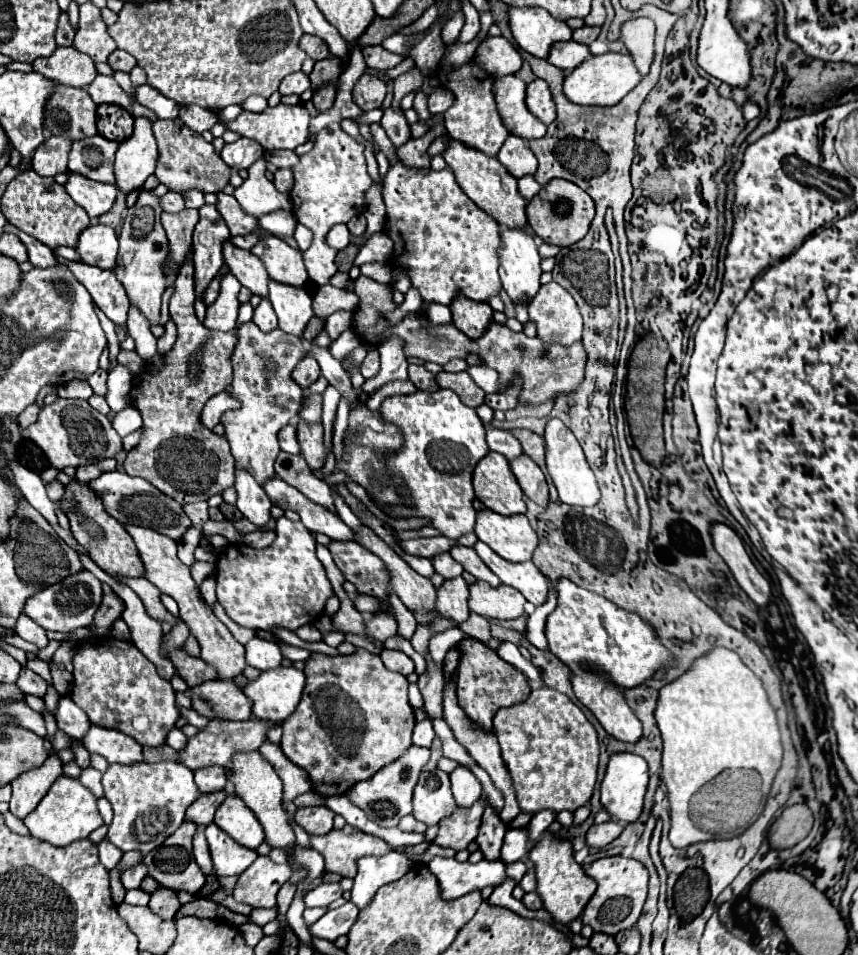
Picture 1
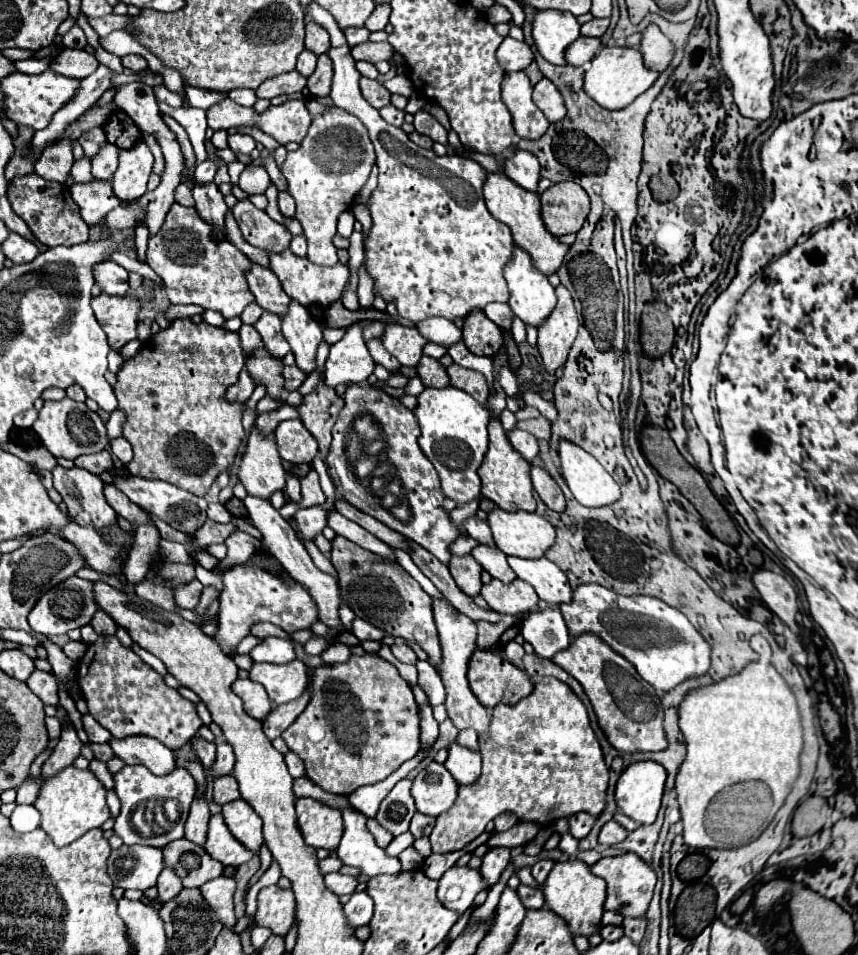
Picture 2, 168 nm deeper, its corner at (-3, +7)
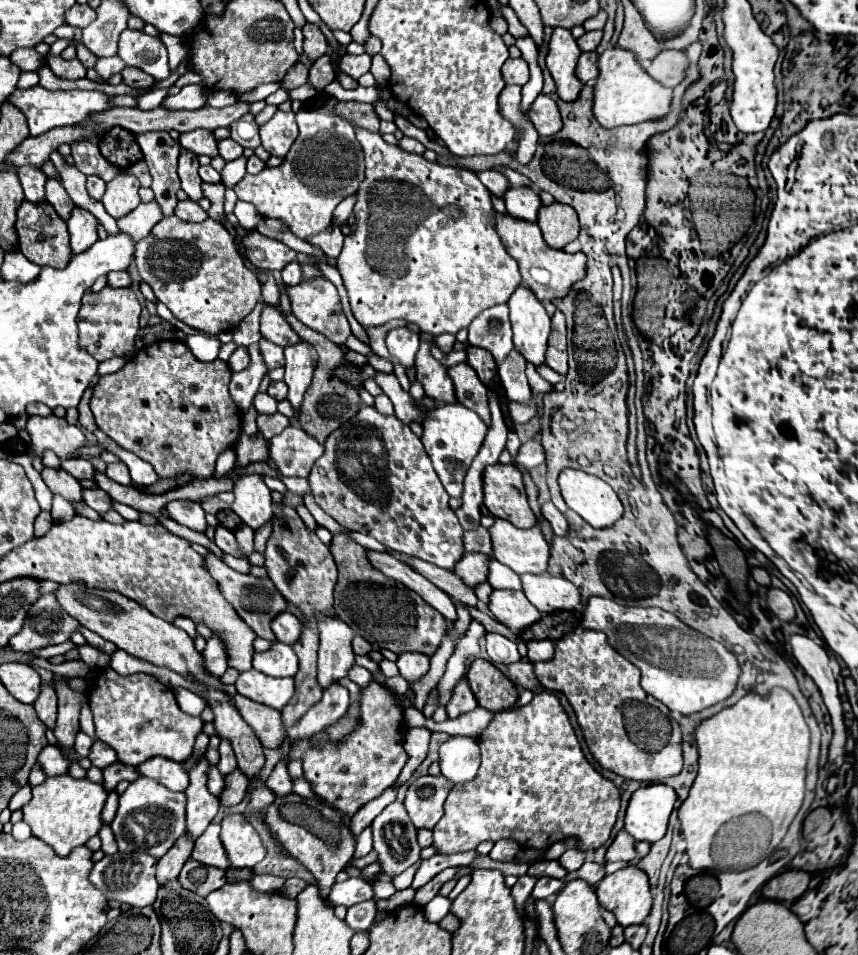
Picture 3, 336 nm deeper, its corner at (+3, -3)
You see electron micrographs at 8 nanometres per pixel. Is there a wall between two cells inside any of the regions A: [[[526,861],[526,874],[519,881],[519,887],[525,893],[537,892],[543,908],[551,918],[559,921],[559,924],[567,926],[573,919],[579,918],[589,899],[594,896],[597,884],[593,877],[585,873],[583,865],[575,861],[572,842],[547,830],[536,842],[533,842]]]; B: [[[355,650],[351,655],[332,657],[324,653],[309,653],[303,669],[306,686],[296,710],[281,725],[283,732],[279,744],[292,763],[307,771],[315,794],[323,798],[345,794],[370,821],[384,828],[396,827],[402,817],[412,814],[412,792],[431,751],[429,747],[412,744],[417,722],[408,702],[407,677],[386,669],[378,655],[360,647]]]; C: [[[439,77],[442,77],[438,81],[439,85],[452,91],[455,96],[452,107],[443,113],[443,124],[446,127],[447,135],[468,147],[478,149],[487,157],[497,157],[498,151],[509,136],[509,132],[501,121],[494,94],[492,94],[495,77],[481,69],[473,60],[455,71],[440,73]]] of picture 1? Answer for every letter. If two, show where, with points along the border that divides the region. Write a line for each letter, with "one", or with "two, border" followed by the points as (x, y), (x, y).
A: two, border (527, 861), (532, 864), (534, 869), (536, 891)
B: two, border (411, 743), (400, 756), (387, 764), (383, 764), (368, 779), (358, 780), (345, 793)
C: one

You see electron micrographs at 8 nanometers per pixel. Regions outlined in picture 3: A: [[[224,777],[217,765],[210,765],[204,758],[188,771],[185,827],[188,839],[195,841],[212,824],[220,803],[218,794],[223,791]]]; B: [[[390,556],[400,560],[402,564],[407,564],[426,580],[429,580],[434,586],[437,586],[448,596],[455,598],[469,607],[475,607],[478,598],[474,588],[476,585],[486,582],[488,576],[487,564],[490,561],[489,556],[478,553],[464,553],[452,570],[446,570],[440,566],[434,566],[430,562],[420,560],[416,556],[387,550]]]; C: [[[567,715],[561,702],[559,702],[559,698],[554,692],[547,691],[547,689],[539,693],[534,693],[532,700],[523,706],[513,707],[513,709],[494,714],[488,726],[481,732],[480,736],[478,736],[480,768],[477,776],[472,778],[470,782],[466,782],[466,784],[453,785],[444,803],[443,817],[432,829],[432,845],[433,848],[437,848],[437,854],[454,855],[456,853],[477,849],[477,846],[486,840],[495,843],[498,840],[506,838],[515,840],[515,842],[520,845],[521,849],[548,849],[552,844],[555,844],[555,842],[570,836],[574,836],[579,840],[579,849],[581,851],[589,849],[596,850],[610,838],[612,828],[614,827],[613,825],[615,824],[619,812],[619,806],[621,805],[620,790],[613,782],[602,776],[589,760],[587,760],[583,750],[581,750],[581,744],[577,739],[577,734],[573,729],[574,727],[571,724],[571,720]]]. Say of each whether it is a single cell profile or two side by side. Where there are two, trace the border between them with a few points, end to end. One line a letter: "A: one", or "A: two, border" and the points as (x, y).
A: two, border (209, 764), (206, 769), (206, 787), (217, 796)
B: two, border (451, 571), (462, 580), (473, 589)
C: one

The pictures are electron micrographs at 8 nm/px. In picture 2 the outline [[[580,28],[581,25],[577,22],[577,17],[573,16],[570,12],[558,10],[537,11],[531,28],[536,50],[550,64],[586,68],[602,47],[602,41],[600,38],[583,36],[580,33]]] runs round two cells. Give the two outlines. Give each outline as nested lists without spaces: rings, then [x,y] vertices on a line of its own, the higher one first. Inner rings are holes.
[[[558,10],[537,11],[532,32],[536,50],[550,64],[567,65],[567,48],[582,36],[577,17],[570,12]]]
[[[583,35],[579,37],[566,50],[565,58],[567,65],[586,68],[602,47],[601,42],[601,39],[596,37]]]

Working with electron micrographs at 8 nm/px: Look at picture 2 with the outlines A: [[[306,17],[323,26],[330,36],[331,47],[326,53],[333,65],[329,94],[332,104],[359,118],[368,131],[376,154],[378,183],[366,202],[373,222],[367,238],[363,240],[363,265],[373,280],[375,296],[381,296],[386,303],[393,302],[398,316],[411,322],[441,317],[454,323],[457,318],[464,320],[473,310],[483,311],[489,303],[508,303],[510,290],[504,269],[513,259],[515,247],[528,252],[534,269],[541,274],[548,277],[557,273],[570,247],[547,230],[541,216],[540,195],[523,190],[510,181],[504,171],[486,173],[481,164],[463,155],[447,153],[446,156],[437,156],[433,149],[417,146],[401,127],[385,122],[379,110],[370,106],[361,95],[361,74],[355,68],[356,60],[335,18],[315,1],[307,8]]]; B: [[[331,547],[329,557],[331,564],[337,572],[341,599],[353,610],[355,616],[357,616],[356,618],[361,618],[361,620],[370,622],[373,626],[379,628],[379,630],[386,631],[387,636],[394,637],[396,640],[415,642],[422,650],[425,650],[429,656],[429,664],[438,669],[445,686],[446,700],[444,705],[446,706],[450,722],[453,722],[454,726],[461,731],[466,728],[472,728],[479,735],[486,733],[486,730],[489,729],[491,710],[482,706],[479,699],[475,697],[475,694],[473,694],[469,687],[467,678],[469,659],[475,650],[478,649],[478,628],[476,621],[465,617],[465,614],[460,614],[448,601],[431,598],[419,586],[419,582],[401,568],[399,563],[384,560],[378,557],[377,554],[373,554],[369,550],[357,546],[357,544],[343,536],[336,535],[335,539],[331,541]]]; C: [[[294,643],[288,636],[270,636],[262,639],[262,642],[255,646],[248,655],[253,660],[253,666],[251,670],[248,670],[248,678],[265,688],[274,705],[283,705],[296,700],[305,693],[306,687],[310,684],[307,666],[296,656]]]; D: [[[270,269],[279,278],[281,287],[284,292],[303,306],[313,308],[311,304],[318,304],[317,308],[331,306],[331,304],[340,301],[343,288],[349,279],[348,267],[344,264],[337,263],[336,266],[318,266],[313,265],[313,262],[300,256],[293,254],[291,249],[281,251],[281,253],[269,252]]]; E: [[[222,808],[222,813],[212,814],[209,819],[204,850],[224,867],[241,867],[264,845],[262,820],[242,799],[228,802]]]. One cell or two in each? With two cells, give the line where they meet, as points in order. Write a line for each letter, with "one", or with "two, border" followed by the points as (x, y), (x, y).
A: two, border (488, 173), (482, 186), (486, 208), (508, 228), (516, 246)
B: two, border (433, 599), (433, 621), (440, 646), (440, 661), (436, 666), (437, 668)
C: two, border (297, 659), (287, 663), (253, 663)
D: one
E: two, border (222, 812), (224, 823), (229, 831), (243, 845), (254, 852)

